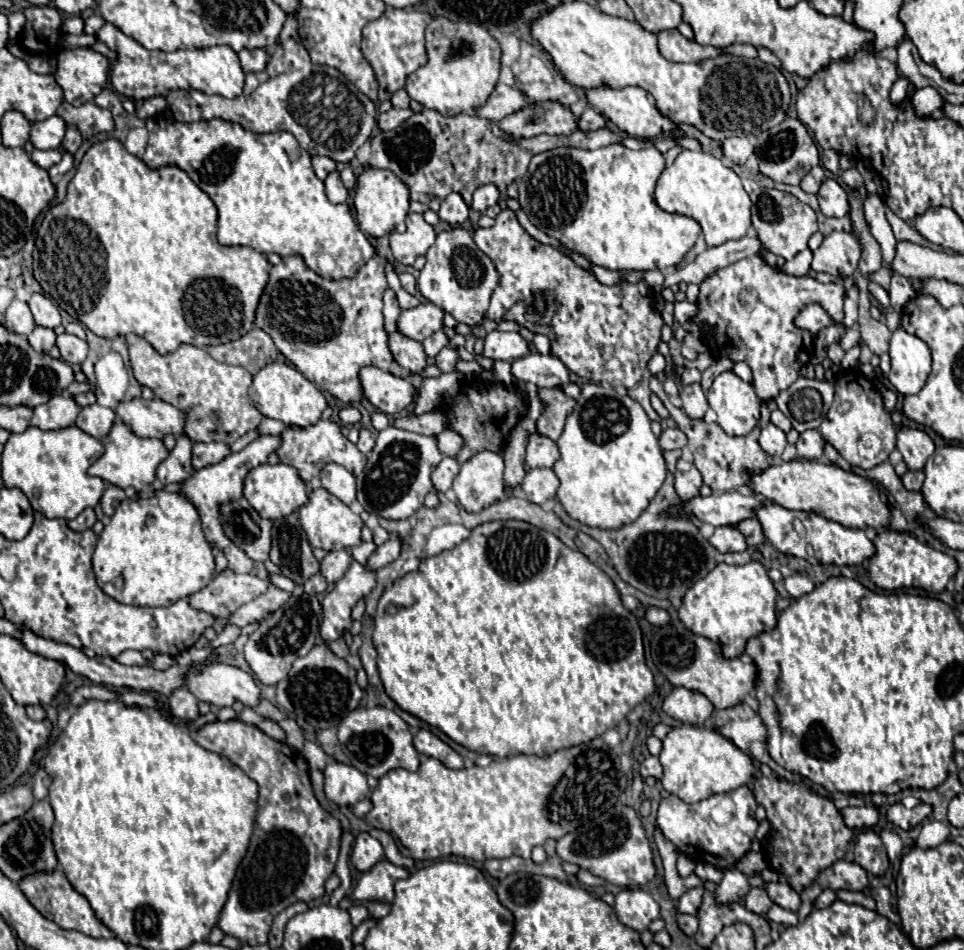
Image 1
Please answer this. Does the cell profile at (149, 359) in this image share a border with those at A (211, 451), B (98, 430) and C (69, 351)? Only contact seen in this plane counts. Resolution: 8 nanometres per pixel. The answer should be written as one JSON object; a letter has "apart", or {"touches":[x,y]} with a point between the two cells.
{"A":{"touches":[211,441]},"B":"apart","C":"apart"}

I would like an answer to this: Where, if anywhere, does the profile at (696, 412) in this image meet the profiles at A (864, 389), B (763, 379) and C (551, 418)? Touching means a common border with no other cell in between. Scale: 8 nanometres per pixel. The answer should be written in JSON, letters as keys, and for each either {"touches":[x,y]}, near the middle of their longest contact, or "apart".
{"A":"apart","B":"apart","C":"apart"}

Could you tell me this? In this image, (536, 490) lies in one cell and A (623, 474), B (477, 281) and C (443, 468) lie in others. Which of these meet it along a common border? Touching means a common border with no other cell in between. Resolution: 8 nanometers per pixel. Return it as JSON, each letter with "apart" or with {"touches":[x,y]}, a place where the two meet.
{"A":{"touches":[559,483]},"B":"apart","C":"apart"}

